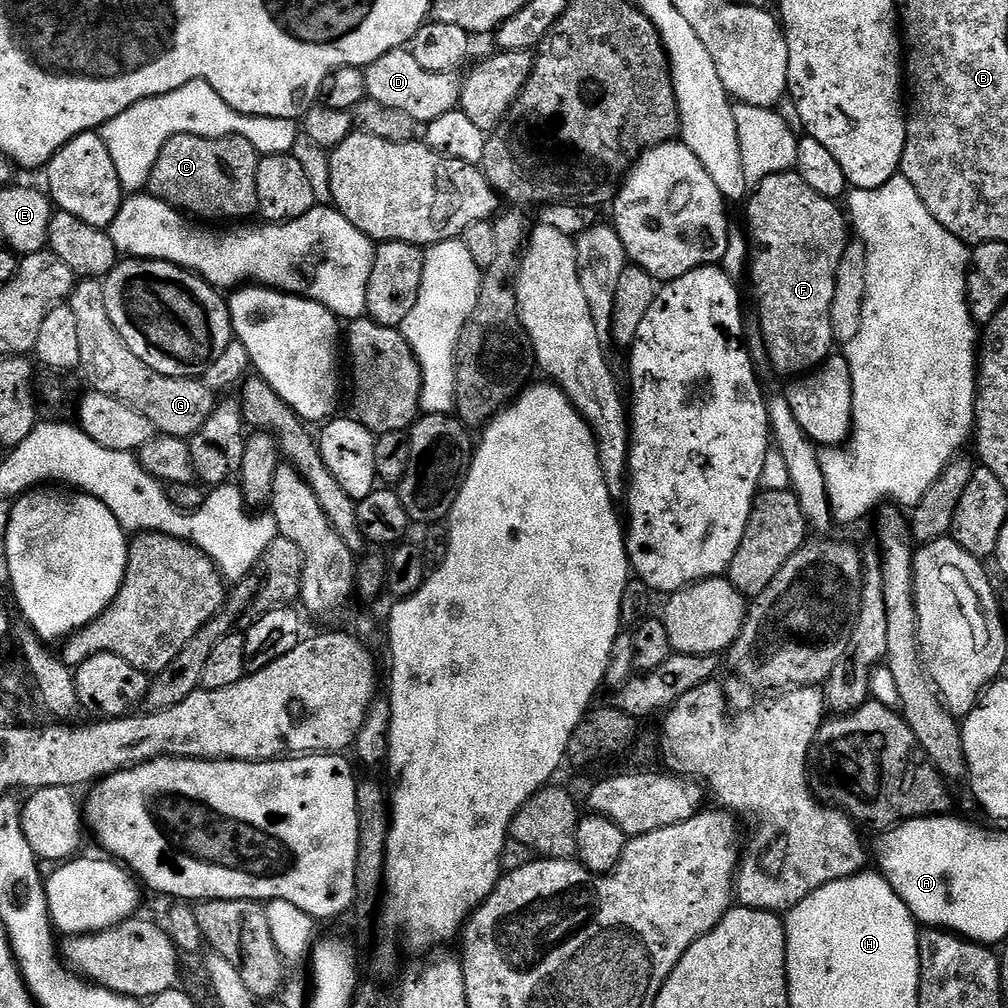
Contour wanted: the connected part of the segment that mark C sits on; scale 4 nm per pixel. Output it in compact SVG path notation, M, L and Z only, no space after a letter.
M178 134L162 146L162 152L158 154L158 160L154 162L154 170L150 174L146 188L151 195L189 217L201 216L204 222L210 222L206 220L240 222L245 218L255 217L258 212L260 157L260 153L254 150L254 146L250 146L250 142L246 142L246 138L241 136L210 138L209 136L195 136L194 134Z

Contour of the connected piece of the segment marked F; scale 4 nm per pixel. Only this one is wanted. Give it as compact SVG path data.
M795 170L766 177L747 197L747 204L747 267L750 274L752 270L752 288L756 291L756 308L760 311L760 336L764 339L773 370L787 378L799 378L819 368L834 348L830 306L834 302L838 266L850 243L850 220L837 201L827 200L822 194L810 190Z

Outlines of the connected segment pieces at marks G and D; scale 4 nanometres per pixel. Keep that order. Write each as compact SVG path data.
M77 279L66 303L78 328L79 371L92 383L89 384L91 391L110 394L138 410L138 414L146 414L157 433L191 438L200 431L206 418L210 418L218 407L217 393L211 392L203 379L167 376L150 370L150 366L122 342L118 330L114 330L114 322L110 322L110 314L106 314L104 285L99 279Z
M395 48L382 58L364 69L366 78L367 99L382 102L382 106L391 106L393 110L402 110L416 120L417 125L426 126L434 118L442 118L442 114L457 111L460 103L459 75L450 72L431 72L418 66L411 51Z

